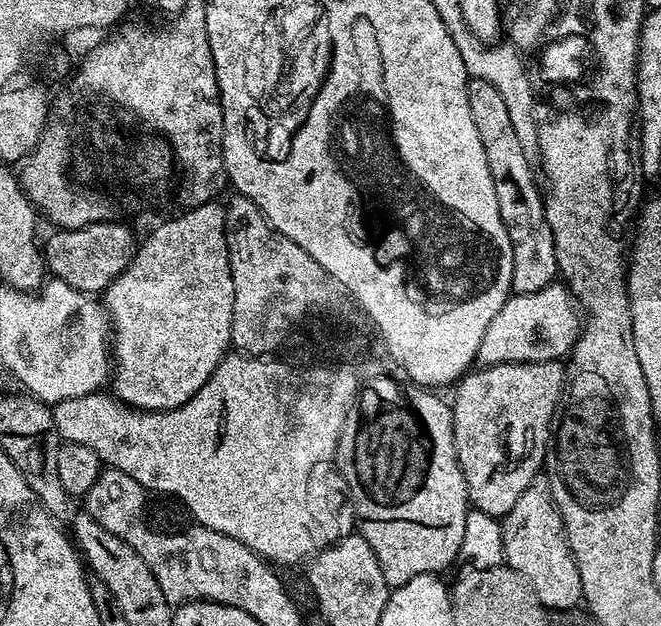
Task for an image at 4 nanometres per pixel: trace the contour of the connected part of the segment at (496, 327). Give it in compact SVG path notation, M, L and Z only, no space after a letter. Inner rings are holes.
M563 283L547 284L537 292L517 292L494 314L476 351L481 365L521 364L522 362L563 361L580 336L582 312L575 296Z

